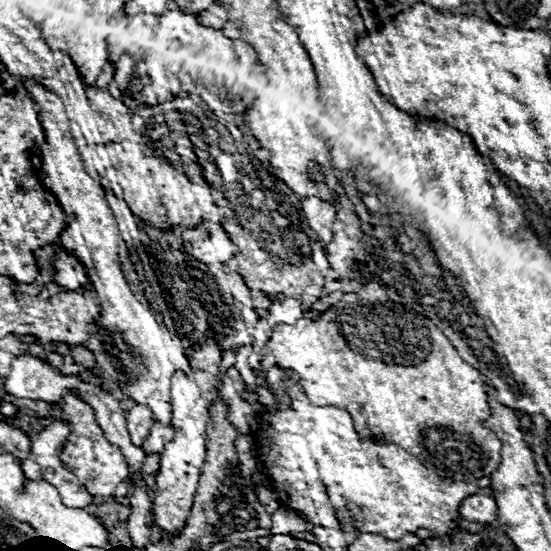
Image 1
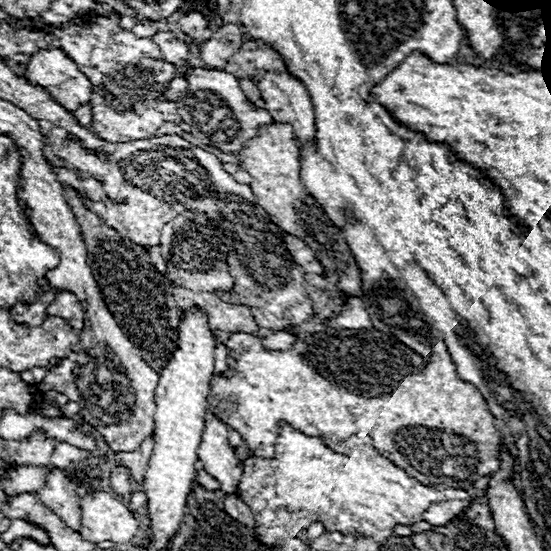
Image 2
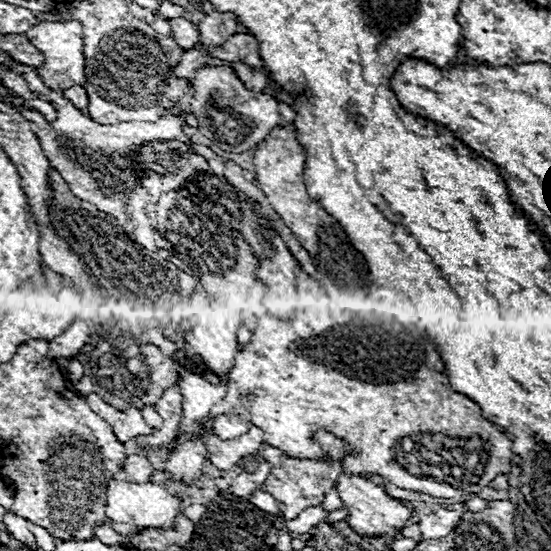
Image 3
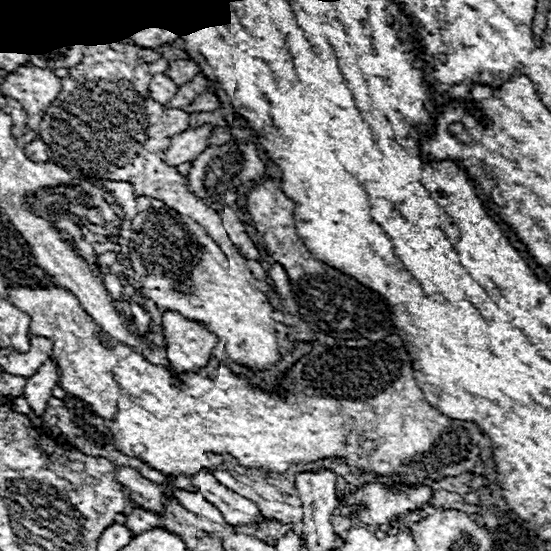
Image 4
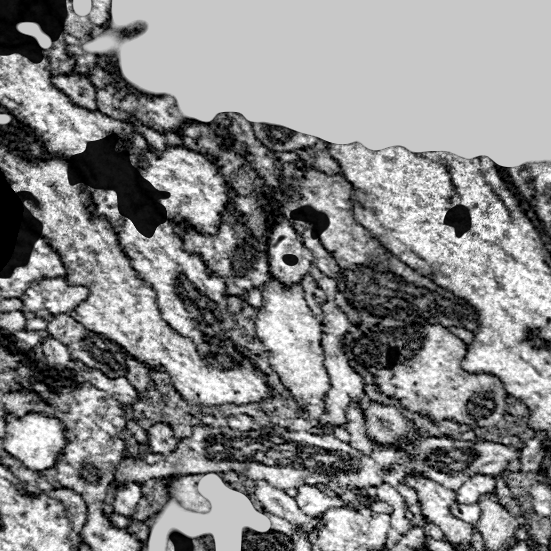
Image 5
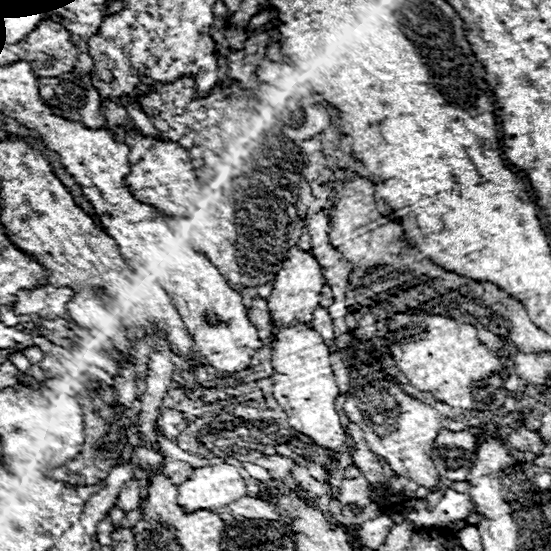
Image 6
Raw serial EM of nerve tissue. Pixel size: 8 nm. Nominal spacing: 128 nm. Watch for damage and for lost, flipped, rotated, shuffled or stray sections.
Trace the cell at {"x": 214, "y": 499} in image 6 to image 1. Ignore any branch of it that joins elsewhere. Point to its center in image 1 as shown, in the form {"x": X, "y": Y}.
{"x": 100, "y": 467}

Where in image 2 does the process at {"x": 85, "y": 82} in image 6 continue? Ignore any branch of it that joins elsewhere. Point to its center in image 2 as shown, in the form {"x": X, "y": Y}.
{"x": 84, "y": 114}

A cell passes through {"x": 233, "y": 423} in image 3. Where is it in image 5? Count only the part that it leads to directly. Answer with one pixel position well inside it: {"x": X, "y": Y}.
{"x": 238, "y": 422}

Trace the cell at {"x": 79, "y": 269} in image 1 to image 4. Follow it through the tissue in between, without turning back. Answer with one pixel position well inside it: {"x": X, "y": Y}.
{"x": 38, "y": 389}

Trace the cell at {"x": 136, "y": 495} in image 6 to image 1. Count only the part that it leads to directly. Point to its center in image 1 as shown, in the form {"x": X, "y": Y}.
{"x": 140, "y": 419}

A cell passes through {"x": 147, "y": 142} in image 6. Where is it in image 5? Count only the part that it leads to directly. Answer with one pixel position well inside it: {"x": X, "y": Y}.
{"x": 186, "y": 186}

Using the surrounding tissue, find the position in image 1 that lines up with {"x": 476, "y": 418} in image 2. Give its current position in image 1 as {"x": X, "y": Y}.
{"x": 478, "y": 401}

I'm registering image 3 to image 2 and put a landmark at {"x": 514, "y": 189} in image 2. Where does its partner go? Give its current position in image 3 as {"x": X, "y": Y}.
{"x": 517, "y": 185}

